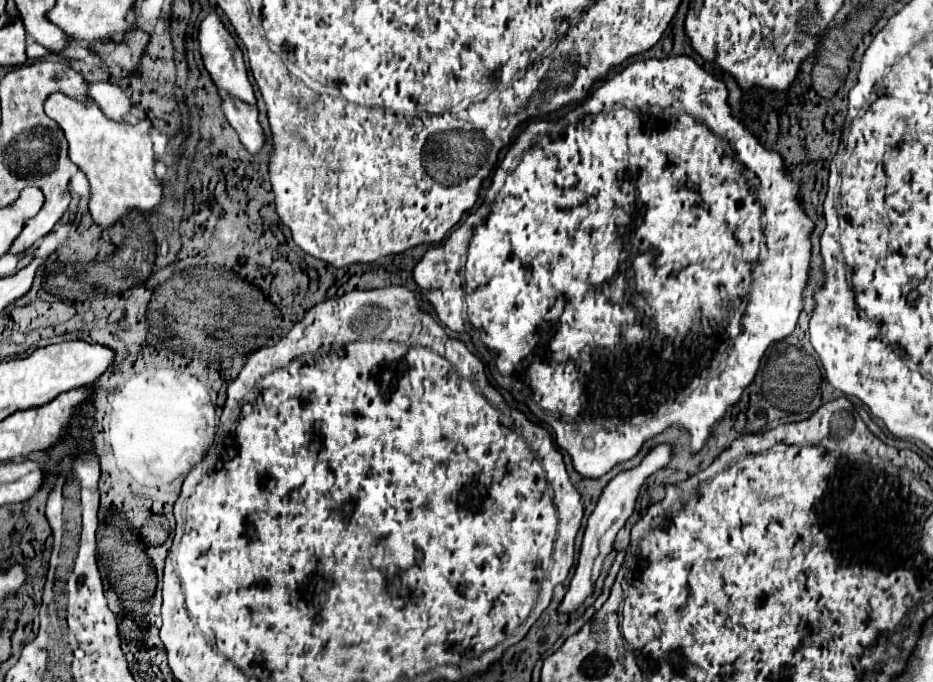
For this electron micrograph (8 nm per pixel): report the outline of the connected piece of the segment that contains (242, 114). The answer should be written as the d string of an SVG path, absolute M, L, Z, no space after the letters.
M226 96L222 110L228 122L238 130L242 144L250 154L258 154L266 144L266 134L258 122L258 110L238 98Z

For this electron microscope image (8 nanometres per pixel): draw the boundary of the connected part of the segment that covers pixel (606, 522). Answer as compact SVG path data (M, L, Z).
M658 444L654 448L648 450L648 454L644 456L644 460L630 468L630 470L624 470L620 474L616 474L608 484L606 488L602 490L600 498L598 498L598 504L594 508L594 512L590 514L588 518L588 526L586 526L586 532L584 532L584 540L582 540L582 548L580 548L580 558L578 558L578 566L576 566L576 572L570 580L570 586L568 586L568 592L558 608L558 614L572 614L572 612L578 612L584 602L592 596L594 592L594 584L596 580L600 578L600 572L602 572L602 564L606 560L606 556L614 550L614 540L616 540L616 534L618 530L626 524L626 520L634 514L636 510L636 500L638 500L638 494L640 494L640 488L642 484L648 480L648 476L652 476L654 472L662 470L664 466L668 466L668 462L672 460L672 454L674 454L674 448L668 446L668 444Z

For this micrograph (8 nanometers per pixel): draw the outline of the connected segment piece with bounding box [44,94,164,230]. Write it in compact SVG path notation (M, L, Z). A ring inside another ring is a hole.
M52 94L44 104L46 114L60 124L70 144L70 160L88 176L92 196L90 214L102 228L114 228L132 210L150 212L164 202L164 180L156 176L156 154L150 140L152 122L142 120L138 126L108 120L102 110L88 100L86 104L64 94Z

